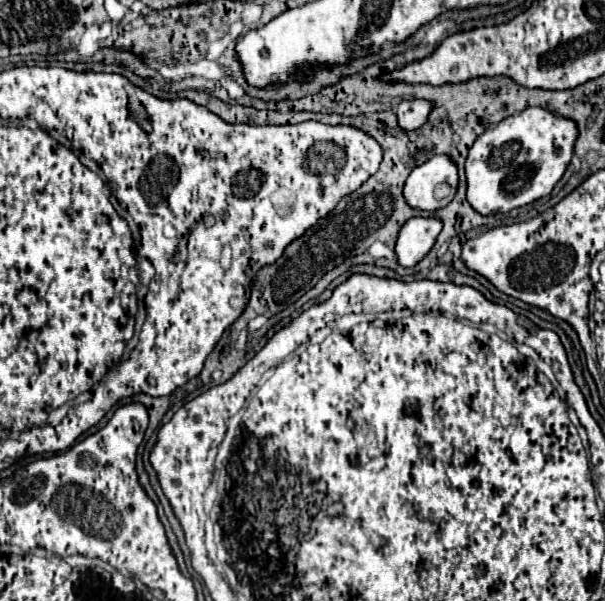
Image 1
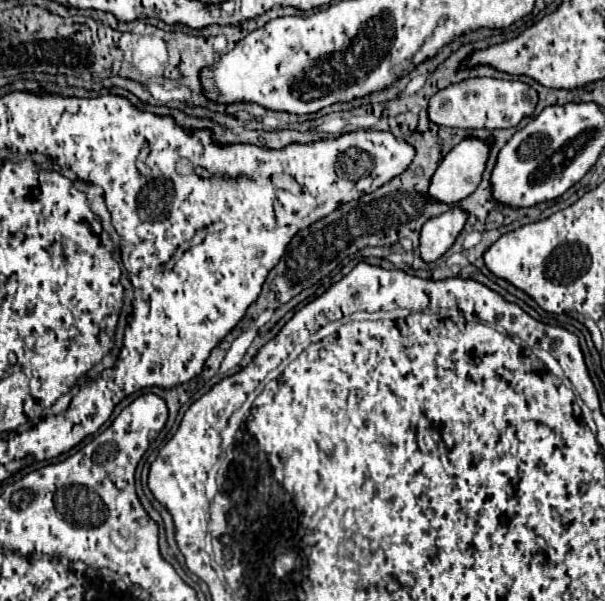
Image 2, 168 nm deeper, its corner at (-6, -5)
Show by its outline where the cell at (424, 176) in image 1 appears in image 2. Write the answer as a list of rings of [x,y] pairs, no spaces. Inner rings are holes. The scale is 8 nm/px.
[[[467,138],[457,144],[439,164],[429,194],[447,204],[467,198],[481,184],[491,146],[479,138]]]

